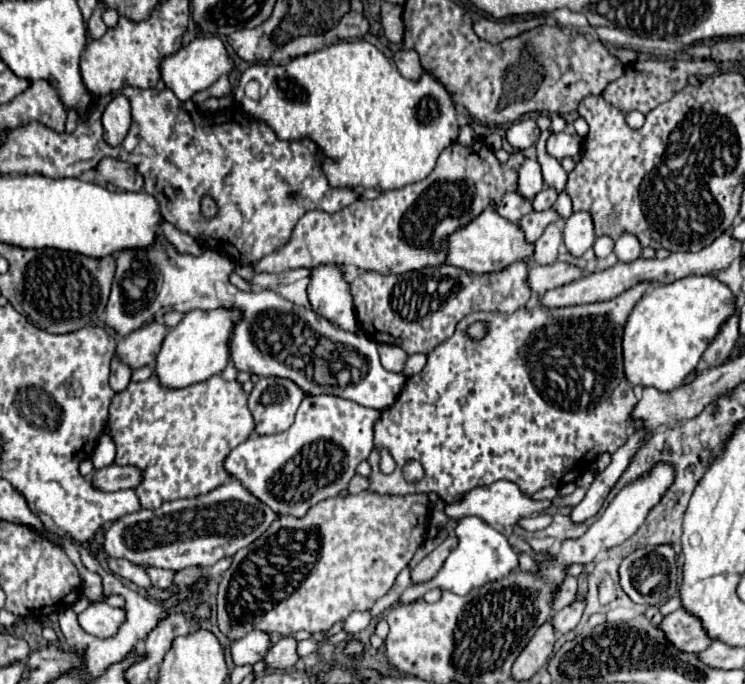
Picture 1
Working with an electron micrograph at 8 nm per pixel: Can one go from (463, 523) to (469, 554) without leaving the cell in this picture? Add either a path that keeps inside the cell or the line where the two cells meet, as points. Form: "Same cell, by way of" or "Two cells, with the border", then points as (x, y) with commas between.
Same cell, by way of (475, 544)

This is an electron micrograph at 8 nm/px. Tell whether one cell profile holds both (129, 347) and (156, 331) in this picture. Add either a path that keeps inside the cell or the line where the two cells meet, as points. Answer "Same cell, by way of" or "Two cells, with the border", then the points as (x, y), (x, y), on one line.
Same cell, by way of (142, 338)

